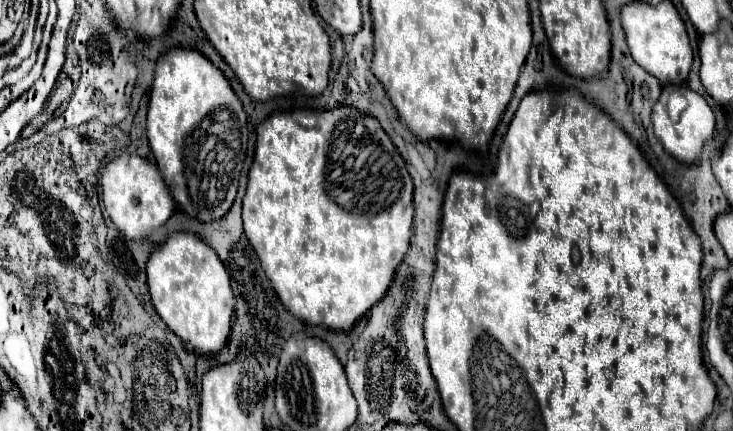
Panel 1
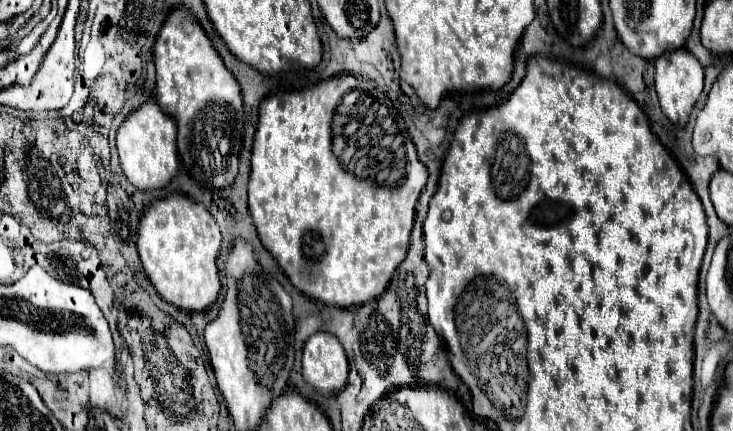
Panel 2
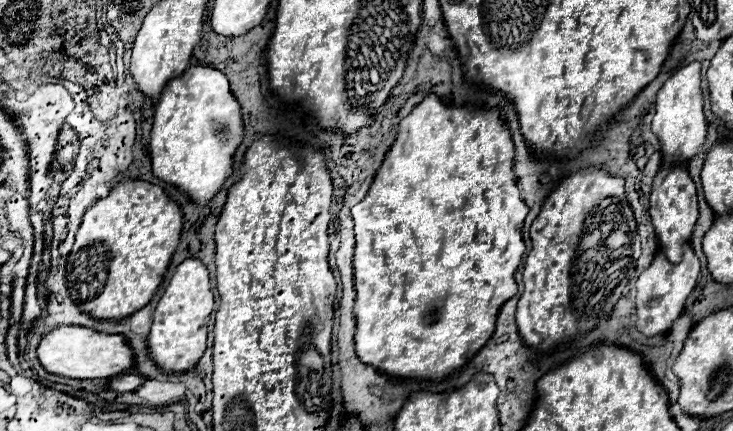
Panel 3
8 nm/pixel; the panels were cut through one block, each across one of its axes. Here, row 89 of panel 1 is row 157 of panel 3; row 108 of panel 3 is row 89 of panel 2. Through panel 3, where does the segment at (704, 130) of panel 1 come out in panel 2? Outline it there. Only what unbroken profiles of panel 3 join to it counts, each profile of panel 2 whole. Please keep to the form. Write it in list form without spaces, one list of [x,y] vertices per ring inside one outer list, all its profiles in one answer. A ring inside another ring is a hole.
[[[678,50],[678,52],[656,58],[654,68],[656,68],[656,94],[658,94],[658,102],[660,102],[664,116],[680,128],[686,126],[688,116],[704,88],[704,70],[702,70],[700,62],[690,52]]]

